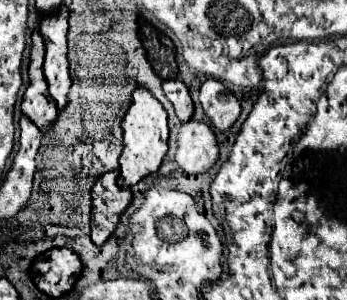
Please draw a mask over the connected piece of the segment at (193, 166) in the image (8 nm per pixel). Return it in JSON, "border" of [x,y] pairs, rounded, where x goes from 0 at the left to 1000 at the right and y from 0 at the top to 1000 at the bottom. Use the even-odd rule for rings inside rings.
{"border":[[[576,403],[524,410],[513,443],[507,537],[542,583],[605,570],[628,537],[628,477],[611,430]]]}

